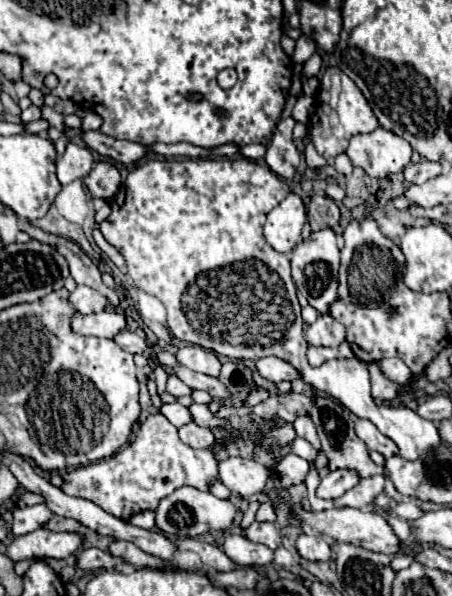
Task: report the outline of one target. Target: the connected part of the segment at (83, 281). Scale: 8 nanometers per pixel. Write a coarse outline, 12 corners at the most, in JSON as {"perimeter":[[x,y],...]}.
{"perimeter":[[27,219],[19,229],[57,247],[79,285],[89,285],[119,307],[115,291],[103,285],[97,265],[71,239],[47,233]]}

